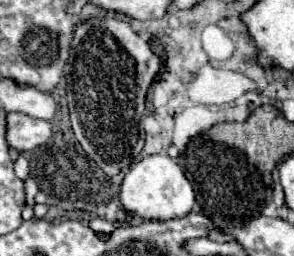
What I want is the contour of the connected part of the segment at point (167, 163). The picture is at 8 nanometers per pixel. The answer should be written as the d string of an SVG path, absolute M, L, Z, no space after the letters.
M148 155L130 167L120 187L120 203L128 213L150 221L186 217L194 207L194 189L180 165L168 155Z

